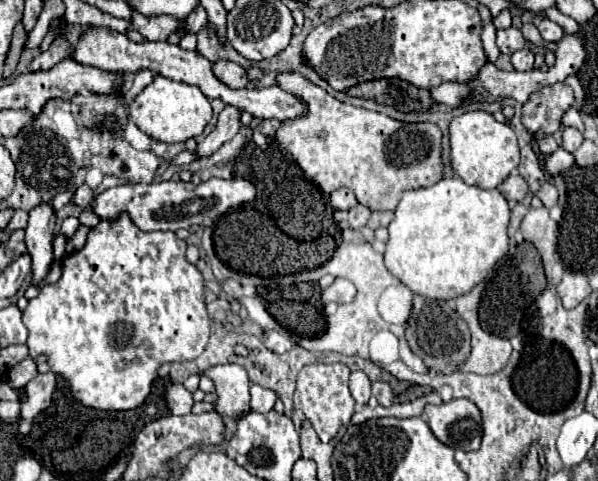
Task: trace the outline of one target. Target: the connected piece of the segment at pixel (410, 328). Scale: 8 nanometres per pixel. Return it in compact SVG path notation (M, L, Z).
M419 294L413 296L413 310L407 320L405 338L407 338L413 354L419 356L429 370L435 370L441 374L451 374L457 368L461 368L471 352L469 328L467 328L465 320L449 306L449 302L431 300L431 298L425 298Z

